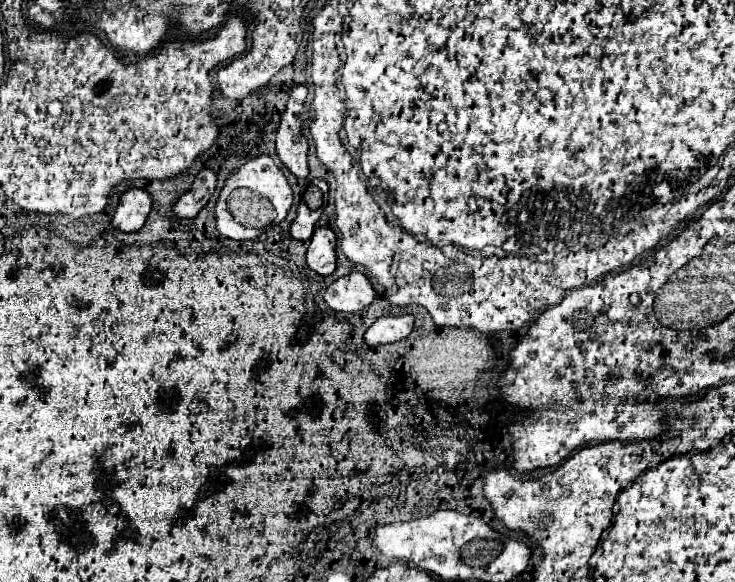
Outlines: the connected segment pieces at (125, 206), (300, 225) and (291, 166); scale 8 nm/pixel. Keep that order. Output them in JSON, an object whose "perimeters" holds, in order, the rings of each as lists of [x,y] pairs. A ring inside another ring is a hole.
{"perimeters":[[[[130,189],[122,195],[120,205],[114,213],[112,225],[124,233],[136,233],[144,227],[150,209],[152,209],[152,197],[144,189]]],[[[300,203],[298,207],[298,217],[294,219],[294,223],[290,225],[290,235],[298,241],[308,241],[316,229],[316,223],[320,219],[322,211],[312,211],[306,207],[306,203]]],[[[298,85],[290,91],[288,107],[282,115],[278,135],[276,135],[276,151],[280,161],[288,167],[288,171],[298,177],[306,179],[310,175],[308,171],[308,141],[302,135],[302,123],[308,119],[306,105],[308,89],[304,85]]]]}

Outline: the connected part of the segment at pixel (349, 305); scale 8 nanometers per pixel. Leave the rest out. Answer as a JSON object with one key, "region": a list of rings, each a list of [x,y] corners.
{"region":[[[358,271],[336,279],[324,293],[324,301],[328,303],[328,307],[342,313],[356,313],[368,307],[374,297],[376,291],[370,279]]]}

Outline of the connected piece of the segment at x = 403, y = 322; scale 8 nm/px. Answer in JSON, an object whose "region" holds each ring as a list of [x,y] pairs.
{"region":[[[402,315],[402,317],[380,317],[372,323],[372,327],[366,331],[364,339],[370,347],[384,345],[384,343],[396,343],[402,341],[410,335],[414,327],[414,317],[412,315]]]}

